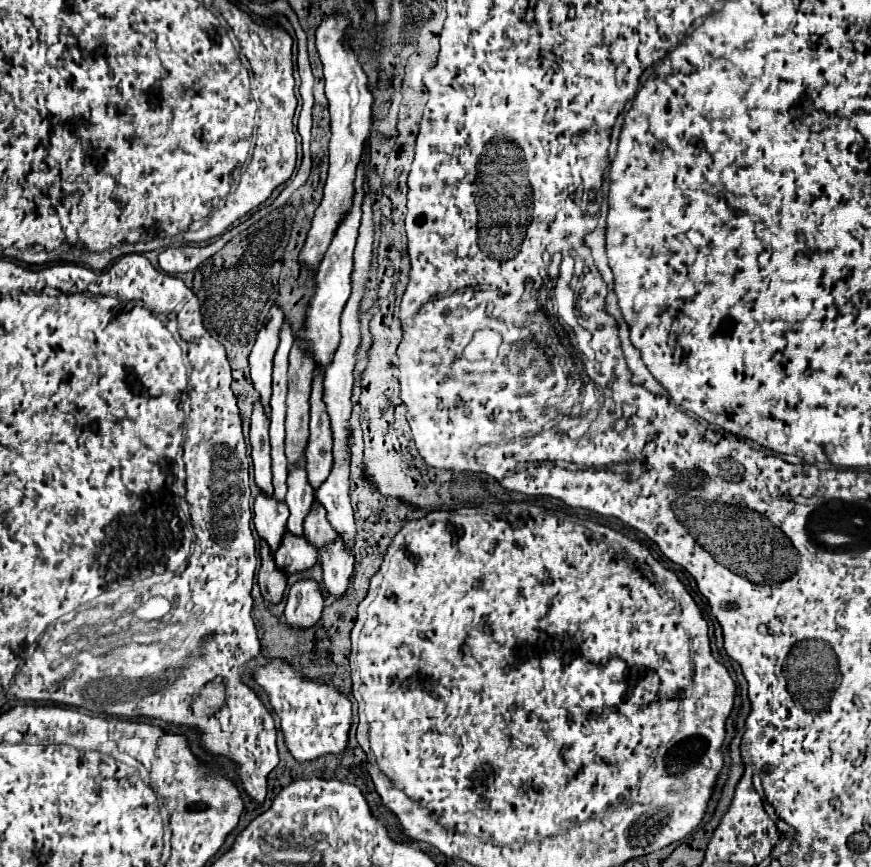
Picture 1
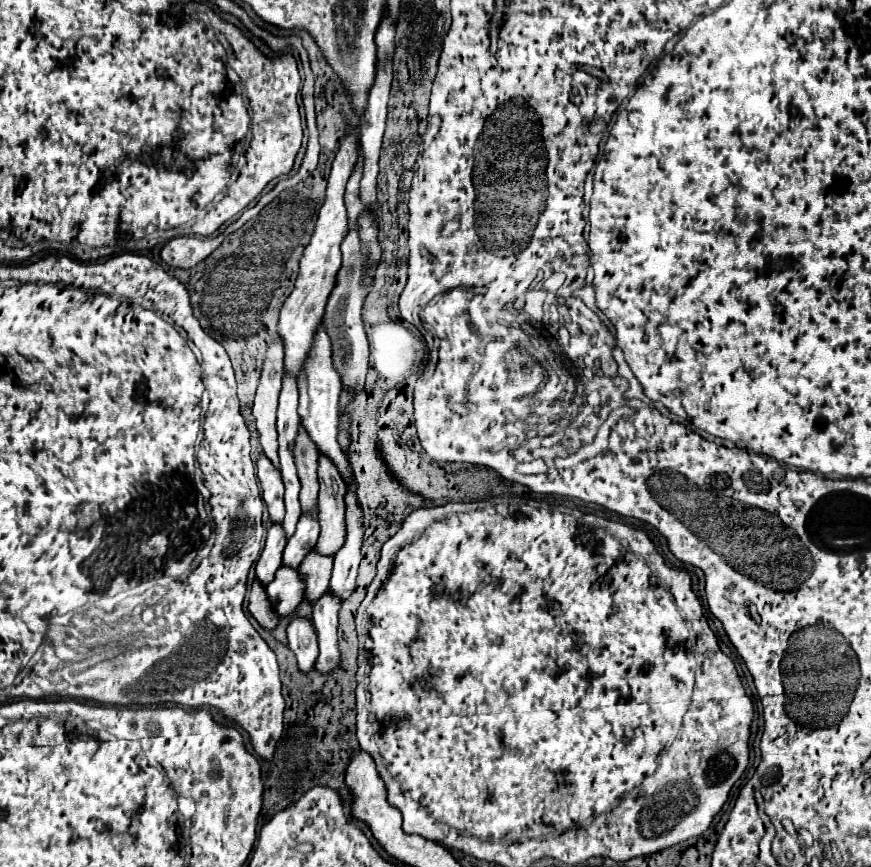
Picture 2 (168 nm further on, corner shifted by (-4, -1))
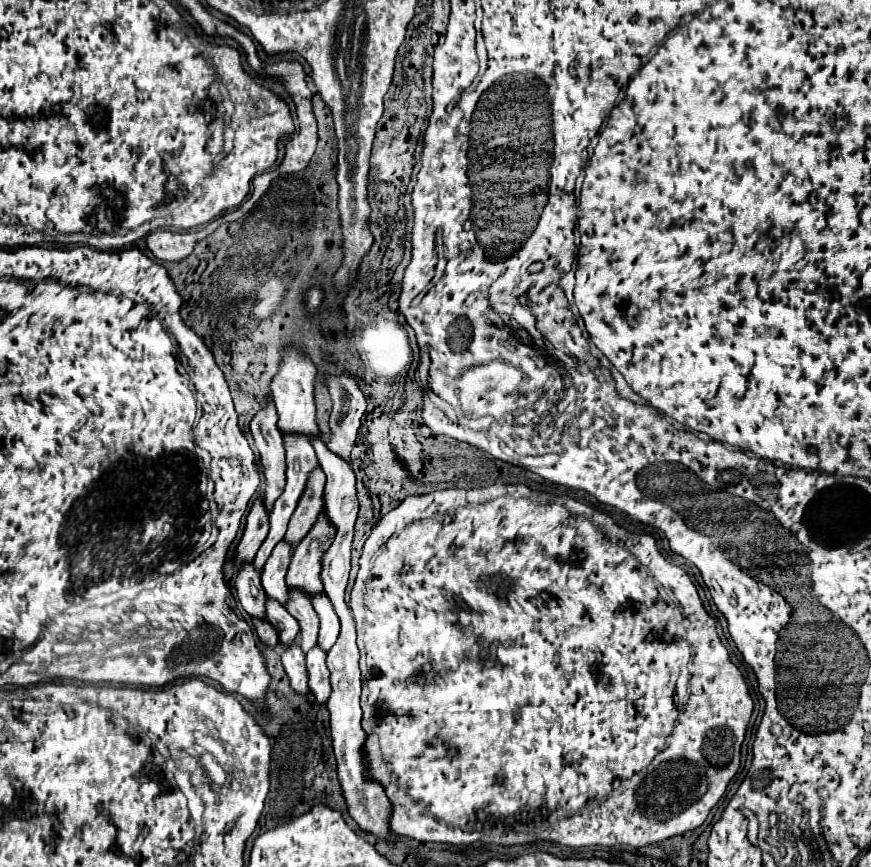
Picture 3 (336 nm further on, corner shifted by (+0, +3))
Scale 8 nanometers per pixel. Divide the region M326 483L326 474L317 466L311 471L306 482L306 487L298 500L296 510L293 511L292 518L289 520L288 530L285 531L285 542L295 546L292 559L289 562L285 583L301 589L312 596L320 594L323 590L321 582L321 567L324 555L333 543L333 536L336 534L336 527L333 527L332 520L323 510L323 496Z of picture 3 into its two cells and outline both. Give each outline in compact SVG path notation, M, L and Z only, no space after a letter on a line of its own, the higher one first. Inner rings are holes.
M317 466L311 471L306 487L298 500L296 510L289 520L288 530L285 531L285 542L297 545L311 531L318 514L323 511L323 496L326 483L326 474Z
M323 510L308 531L305 538L295 545L292 559L289 562L285 583L301 589L312 596L323 590L321 567L324 555L333 543L336 527Z

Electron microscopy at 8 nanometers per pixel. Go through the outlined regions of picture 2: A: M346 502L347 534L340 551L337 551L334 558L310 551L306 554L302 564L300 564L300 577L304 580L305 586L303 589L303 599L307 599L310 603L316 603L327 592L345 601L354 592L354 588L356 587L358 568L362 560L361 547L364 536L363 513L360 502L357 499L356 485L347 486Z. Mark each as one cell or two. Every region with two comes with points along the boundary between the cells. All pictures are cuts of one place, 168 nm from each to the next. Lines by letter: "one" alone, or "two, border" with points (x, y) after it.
A: two, border (333, 558), (330, 575), (327, 591)

